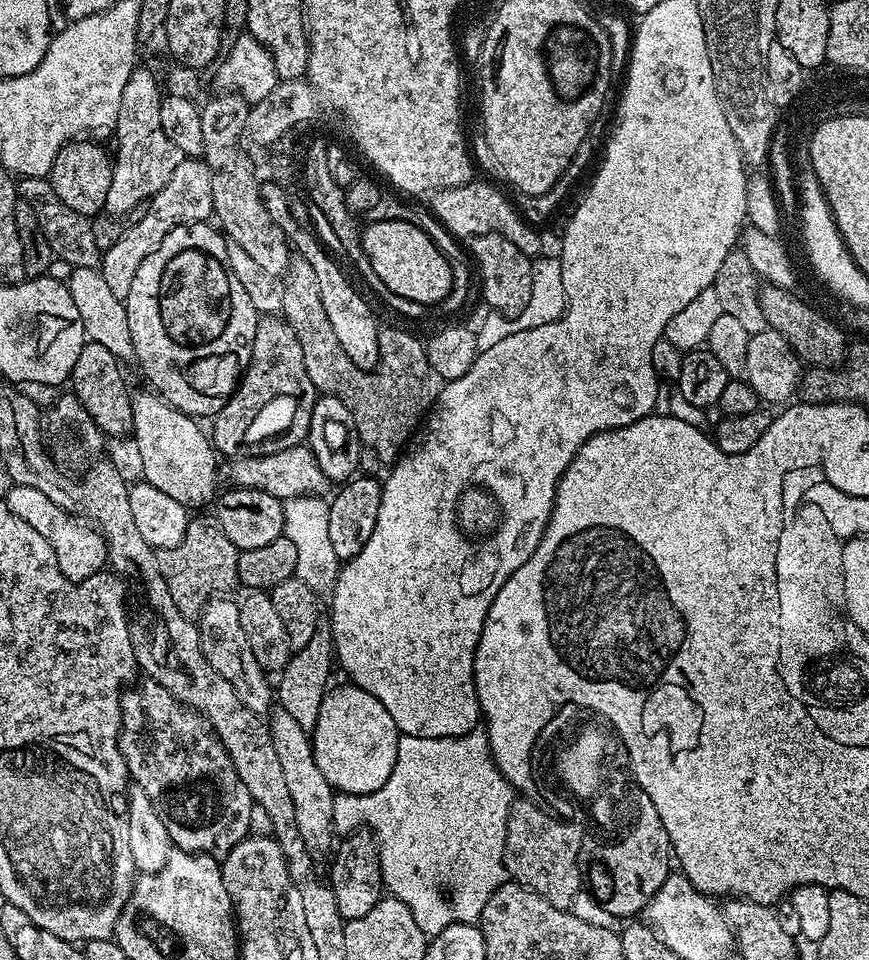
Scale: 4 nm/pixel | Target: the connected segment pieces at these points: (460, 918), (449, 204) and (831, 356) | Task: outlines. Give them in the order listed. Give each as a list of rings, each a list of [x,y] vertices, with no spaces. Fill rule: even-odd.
[[[473,730],[467,732],[465,736],[451,736],[450,738],[418,738],[417,736],[401,735],[397,748],[397,762],[394,764],[389,781],[374,793],[358,794],[357,796],[337,794],[334,798],[332,826],[337,833],[344,832],[340,834],[351,834],[357,830],[371,832],[376,840],[376,853],[380,859],[380,878],[387,895],[404,902],[410,908],[410,914],[414,914],[414,922],[418,922],[425,936],[431,938],[437,936],[442,930],[446,930],[446,926],[476,924],[482,914],[482,906],[490,900],[490,894],[494,894],[494,890],[498,890],[506,883],[504,843],[508,829],[508,815],[514,799],[512,792],[514,792],[513,785],[501,776],[494,762],[488,745],[487,731]]]
[[[473,182],[453,188],[441,188],[439,192],[431,193],[430,200],[431,215],[439,220],[453,237],[471,238],[486,234],[488,229],[497,228],[500,232],[508,233],[520,248],[527,249],[528,252],[536,250],[536,236],[532,235],[533,225],[524,219],[517,205],[515,208],[492,184]]]
[[[765,283],[759,289],[758,299],[768,327],[782,334],[786,342],[790,342],[790,346],[805,365],[830,368],[833,361],[840,359],[843,347],[841,339],[846,335],[845,329],[840,329],[834,321],[827,320],[822,313],[815,312],[806,301],[799,300],[795,294],[795,291],[788,291],[770,283]]]

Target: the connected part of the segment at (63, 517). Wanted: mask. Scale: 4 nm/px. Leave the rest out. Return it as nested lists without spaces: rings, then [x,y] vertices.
[[[13,483],[11,487],[6,493],[8,509],[18,514],[22,522],[30,522],[30,526],[34,526],[34,530],[38,530],[38,534],[50,542],[58,558],[58,566],[71,584],[81,584],[108,564],[108,544],[87,519],[62,510],[62,506],[50,502],[50,498],[46,498],[42,490],[34,490],[34,486]]]

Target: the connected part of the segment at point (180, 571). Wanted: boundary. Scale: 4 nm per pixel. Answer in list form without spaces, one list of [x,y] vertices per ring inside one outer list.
[[[193,515],[186,526],[186,538],[178,542],[178,546],[170,546],[157,551],[158,570],[162,570],[162,578],[166,578],[166,590],[170,590],[170,598],[174,598],[174,606],[182,610],[187,620],[199,621],[202,611],[209,600],[217,594],[228,594],[232,587],[237,587],[238,558],[240,552],[226,538],[222,526],[218,526],[215,515]]]

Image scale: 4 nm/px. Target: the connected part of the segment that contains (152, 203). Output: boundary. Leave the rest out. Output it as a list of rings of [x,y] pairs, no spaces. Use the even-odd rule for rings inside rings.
[[[186,158],[178,162],[174,174],[170,174],[170,182],[158,190],[152,199],[147,201],[144,217],[129,223],[124,229],[122,238],[110,246],[102,254],[99,272],[104,276],[110,291],[120,300],[130,294],[130,285],[134,282],[134,274],[138,274],[138,266],[148,257],[152,249],[174,230],[183,224],[203,224],[213,219],[212,211],[212,171],[200,158]]]

